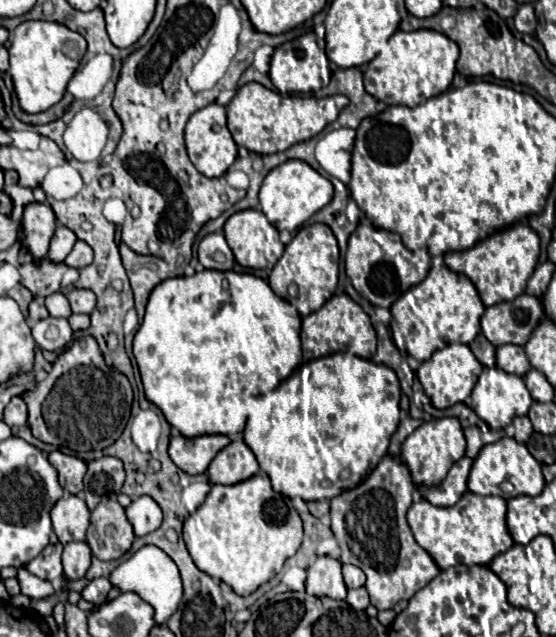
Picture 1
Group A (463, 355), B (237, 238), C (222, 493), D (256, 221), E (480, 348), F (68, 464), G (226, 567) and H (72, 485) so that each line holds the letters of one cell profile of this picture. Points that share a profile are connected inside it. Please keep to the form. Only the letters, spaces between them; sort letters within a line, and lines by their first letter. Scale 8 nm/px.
A
B D
C G
E
F H

